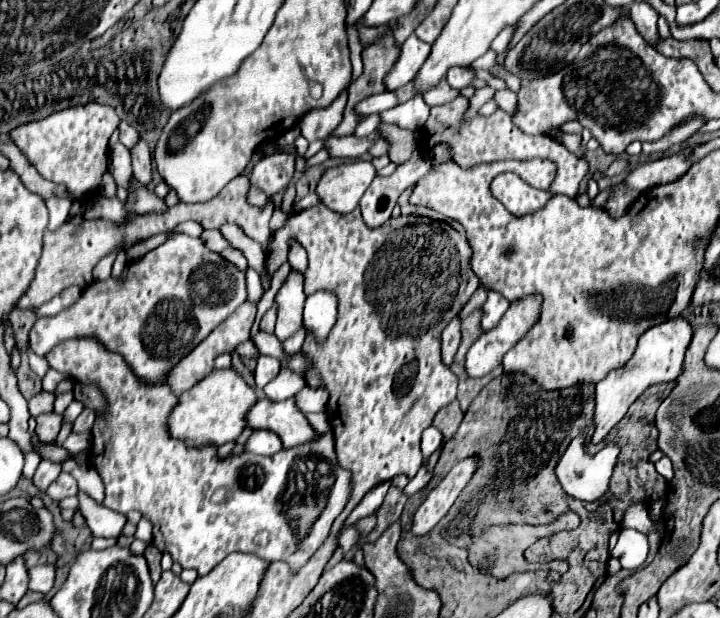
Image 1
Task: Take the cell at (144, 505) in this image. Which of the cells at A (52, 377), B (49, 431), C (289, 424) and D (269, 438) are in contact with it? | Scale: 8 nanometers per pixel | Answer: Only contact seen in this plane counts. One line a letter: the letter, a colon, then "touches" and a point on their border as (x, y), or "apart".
A: touches (56, 369)
B: apart
C: touches (300, 445)
D: touches (263, 455)

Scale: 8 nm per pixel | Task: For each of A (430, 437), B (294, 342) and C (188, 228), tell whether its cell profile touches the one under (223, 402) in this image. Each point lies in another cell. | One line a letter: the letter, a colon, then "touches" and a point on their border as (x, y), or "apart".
A: apart
B: apart
C: apart

